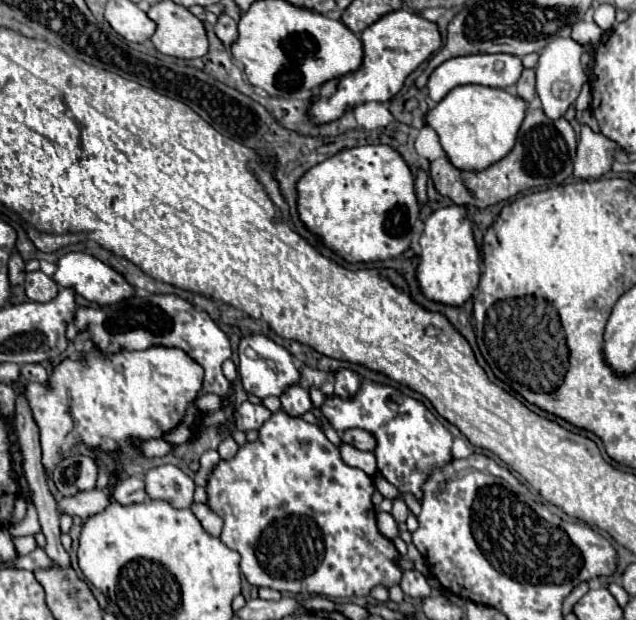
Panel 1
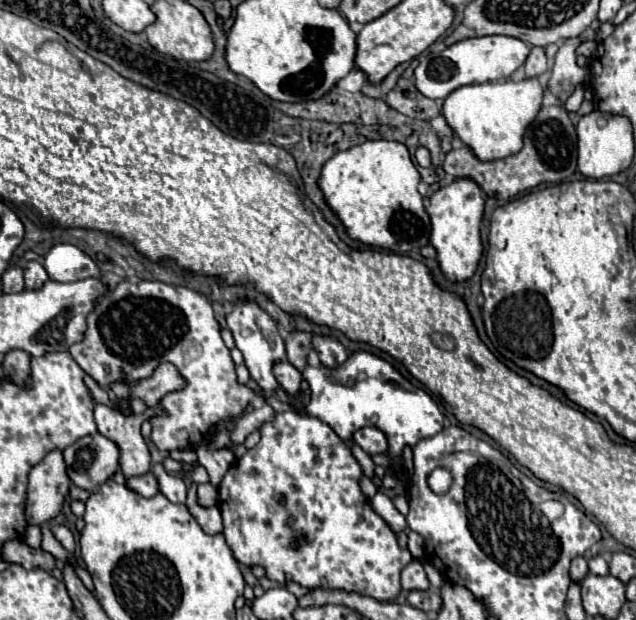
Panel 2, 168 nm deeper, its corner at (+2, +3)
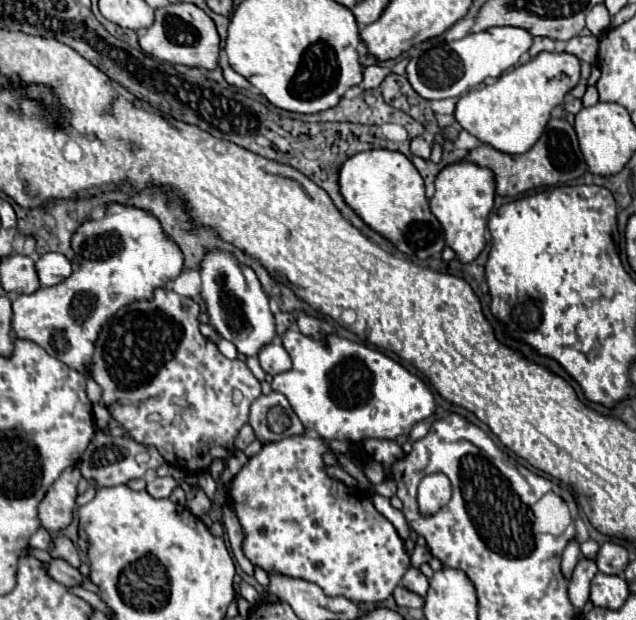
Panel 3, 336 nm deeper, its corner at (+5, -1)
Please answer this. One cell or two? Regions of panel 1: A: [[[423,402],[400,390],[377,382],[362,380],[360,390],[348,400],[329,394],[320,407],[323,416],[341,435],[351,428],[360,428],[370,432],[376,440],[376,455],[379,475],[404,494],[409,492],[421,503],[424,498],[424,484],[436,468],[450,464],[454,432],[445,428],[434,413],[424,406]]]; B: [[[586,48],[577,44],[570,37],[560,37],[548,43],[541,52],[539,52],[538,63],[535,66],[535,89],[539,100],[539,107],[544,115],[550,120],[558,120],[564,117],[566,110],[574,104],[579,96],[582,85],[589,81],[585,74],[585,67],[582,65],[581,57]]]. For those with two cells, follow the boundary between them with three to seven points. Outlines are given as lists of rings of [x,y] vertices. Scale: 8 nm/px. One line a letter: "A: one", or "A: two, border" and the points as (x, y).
A: one
B: one

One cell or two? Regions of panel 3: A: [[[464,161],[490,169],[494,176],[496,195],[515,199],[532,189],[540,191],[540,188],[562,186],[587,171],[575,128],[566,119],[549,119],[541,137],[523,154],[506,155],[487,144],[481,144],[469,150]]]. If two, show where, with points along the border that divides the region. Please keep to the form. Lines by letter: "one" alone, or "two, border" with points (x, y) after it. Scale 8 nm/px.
A: one

